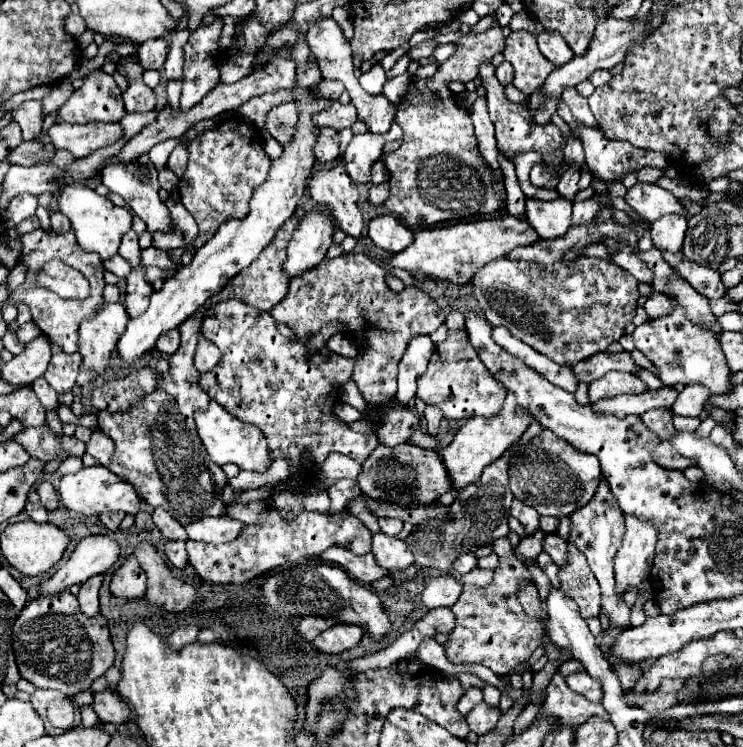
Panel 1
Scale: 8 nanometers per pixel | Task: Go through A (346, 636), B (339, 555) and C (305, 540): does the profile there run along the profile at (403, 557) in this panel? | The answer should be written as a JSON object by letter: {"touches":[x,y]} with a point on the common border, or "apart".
{"A":"apart","B":{"touches":[376,562]},"C":{"touches":[371,543]}}

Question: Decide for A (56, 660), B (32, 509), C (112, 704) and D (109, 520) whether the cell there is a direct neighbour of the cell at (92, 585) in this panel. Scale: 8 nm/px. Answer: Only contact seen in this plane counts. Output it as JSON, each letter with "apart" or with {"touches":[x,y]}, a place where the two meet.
{"A":{"touches":[82,611]},"B":"apart","C":"apart","D":"apart"}

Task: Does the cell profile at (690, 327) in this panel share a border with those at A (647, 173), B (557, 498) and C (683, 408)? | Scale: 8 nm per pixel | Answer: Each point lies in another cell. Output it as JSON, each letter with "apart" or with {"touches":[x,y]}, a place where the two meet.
{"A":"apart","B":"apart","C":{"touches":[701,384]}}

